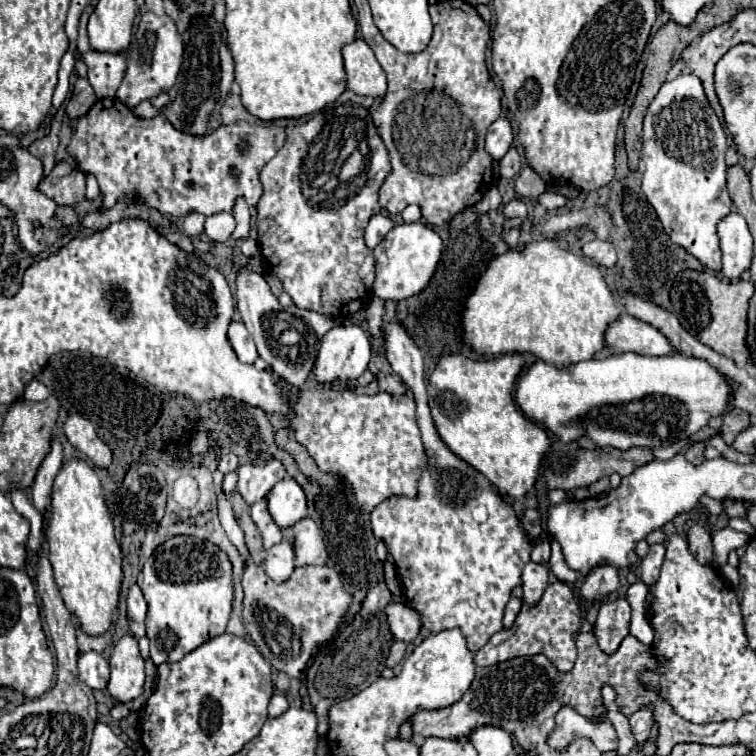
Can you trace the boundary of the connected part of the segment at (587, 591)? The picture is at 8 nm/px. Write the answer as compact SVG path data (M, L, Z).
M597 566L591 570L591 574L585 578L581 586L581 596L587 602L601 602L611 592L619 588L619 572L613 566Z

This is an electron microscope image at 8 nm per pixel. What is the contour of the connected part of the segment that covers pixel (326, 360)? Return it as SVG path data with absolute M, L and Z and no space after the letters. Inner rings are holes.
M335 326L321 340L313 376L323 384L333 380L355 380L367 370L369 360L371 344L363 328Z

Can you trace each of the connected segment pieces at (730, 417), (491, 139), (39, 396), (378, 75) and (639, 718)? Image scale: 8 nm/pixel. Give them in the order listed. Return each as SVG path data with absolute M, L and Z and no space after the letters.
M733 410L729 414L725 414L723 418L723 426L721 426L721 438L731 444L735 440L735 436L743 430L747 430L751 426L751 420L749 420L749 412L743 412L743 410Z
M497 118L485 136L485 150L493 160L499 160L505 156L505 152L513 144L513 130L511 124L505 118Z
M31 380L21 394L21 400L27 400L27 402L41 402L45 398L49 398L49 390L37 380Z
M355 40L343 48L347 88L361 96L385 96L387 80L381 64L365 40Z
M641 708L641 710L637 710L637 712L629 718L629 724L631 724L631 732L633 732L637 744L643 744L643 742L649 738L649 730L651 730L651 726L653 726L651 708Z

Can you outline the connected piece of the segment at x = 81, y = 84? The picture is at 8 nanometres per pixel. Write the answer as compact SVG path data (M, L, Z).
M79 78L75 82L75 88L73 88L71 98L67 102L67 116L69 118L83 116L95 102L97 102L97 96L95 96L89 80L87 78Z

